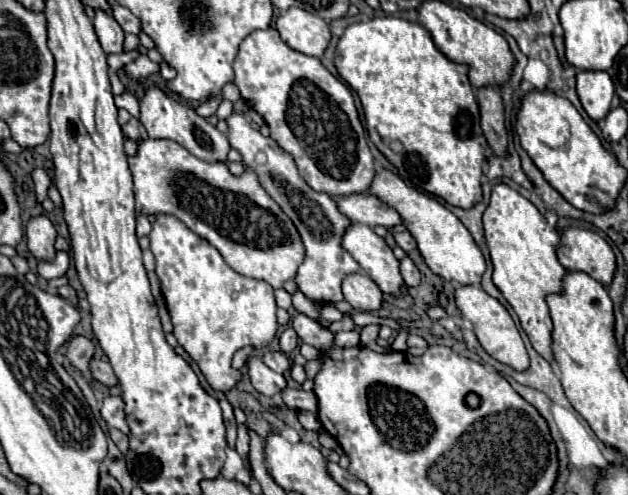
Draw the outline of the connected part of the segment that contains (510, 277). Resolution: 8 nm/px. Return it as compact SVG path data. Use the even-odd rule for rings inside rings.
M495 184L493 186L489 206L483 212L483 230L485 230L489 256L491 256L491 262L493 262L493 284L499 288L503 298L509 302L513 312L519 316L521 328L529 336L533 348L545 360L551 362L553 360L553 356L551 356L551 328L553 328L553 322L551 322L551 316L549 316L545 296L551 294L551 292L559 292L561 290L561 278L565 276L565 268L559 264L557 254L555 254L557 242L559 242L559 232L545 222L543 214L527 198L523 198L517 190L509 188L507 184Z

